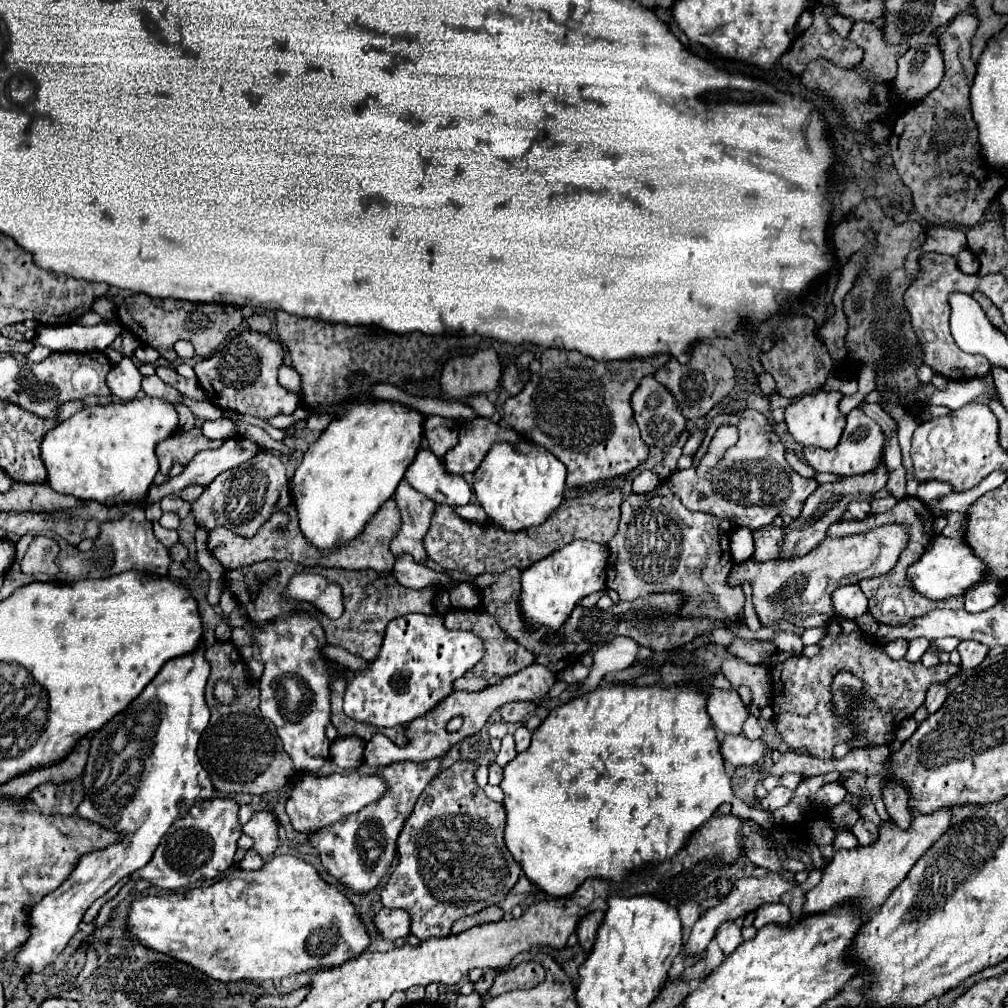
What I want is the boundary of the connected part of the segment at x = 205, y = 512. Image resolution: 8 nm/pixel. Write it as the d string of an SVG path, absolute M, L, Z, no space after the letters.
M258 451L242 467L232 467L220 473L210 485L206 485L200 499L192 503L192 513L196 523L206 531L212 531L220 525L248 539L256 535L256 531L272 517L272 513L282 511L290 505L290 501L292 497L284 463L272 451Z

